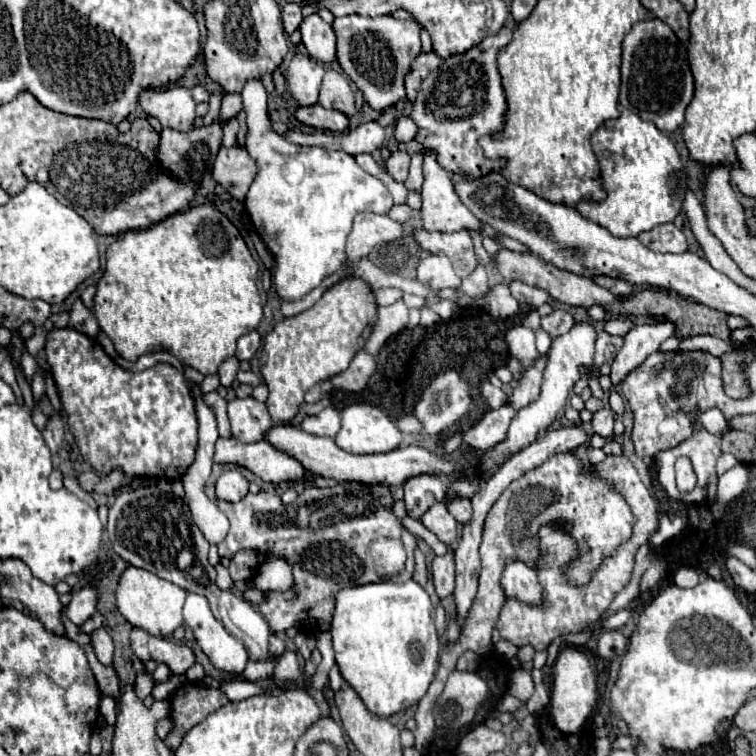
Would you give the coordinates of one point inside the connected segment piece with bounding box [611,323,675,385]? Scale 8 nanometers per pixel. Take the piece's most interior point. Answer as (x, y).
(643, 340)

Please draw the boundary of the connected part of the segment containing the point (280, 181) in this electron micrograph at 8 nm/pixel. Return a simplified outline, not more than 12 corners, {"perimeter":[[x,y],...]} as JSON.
{"perimeter":[[261,79],[241,95],[259,173],[245,209],[301,299],[345,263],[387,187],[351,155],[275,133]]}

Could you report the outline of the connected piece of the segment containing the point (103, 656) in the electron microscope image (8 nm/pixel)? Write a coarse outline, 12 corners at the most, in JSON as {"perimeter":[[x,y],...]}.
{"perimeter":[[103,627],[91,633],[97,659],[109,665],[113,641]]}

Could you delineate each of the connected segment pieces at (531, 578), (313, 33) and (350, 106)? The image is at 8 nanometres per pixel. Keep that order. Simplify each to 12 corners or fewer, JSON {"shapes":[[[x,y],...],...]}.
{"shapes":[[[523,563],[505,567],[507,597],[525,605],[545,603],[535,569]],[[317,13],[303,19],[303,45],[321,63],[335,61],[335,33]],[[329,69],[319,105],[355,115],[353,91],[343,73]]]}

